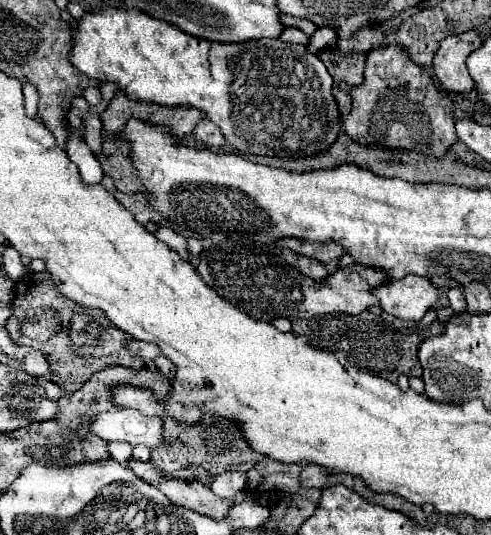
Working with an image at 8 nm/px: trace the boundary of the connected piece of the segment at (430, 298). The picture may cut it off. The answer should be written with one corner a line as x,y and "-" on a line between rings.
418,275
392,279
380,285
374,295
380,299
380,307
386,313
406,321
420,321
426,311
440,301
440,291
432,281

